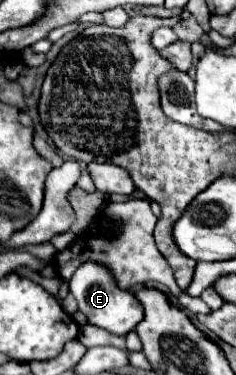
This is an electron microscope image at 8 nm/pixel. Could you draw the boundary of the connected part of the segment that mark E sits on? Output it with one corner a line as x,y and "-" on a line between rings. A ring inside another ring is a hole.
83,263
83,267
79,267
73,279
69,281
69,289
79,303
79,311
87,317
87,323
93,327
105,329
113,335
127,335
143,319
143,307
139,305
135,295
131,291
121,291
115,285
113,275
109,275
109,271
99,263

